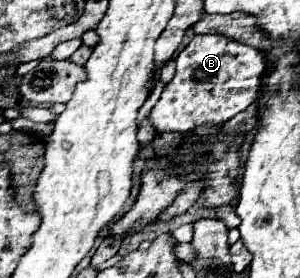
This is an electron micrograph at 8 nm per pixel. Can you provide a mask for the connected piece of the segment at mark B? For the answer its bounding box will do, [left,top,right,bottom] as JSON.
[152,34,264,132]

